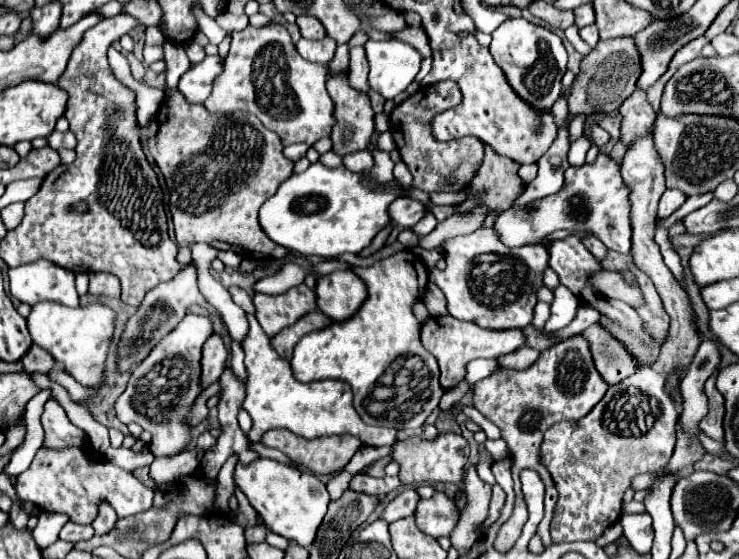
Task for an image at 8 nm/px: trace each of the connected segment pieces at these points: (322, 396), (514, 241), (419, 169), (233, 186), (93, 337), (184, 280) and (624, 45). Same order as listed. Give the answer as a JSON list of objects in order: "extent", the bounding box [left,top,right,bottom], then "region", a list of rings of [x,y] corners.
[{"extent":[244,315,398,447],"region":[[[248,315],[250,331],[244,339],[244,353],[246,353],[246,369],[248,369],[248,383],[246,383],[246,411],[250,413],[254,425],[248,433],[250,441],[260,441],[260,437],[270,429],[288,429],[304,439],[324,437],[324,435],[354,435],[368,447],[382,447],[392,445],[398,439],[398,431],[394,427],[374,427],[366,425],[352,405],[352,389],[348,383],[342,381],[312,381],[300,383],[294,379],[290,359],[280,357],[272,345],[270,337],[260,327],[254,315]]]},{"extent":[494,155,632,253],"region":[[[598,155],[594,163],[584,163],[582,167],[568,167],[564,171],[564,185],[558,193],[536,201],[534,209],[514,207],[506,209],[496,219],[494,229],[502,235],[508,247],[522,247],[526,243],[542,243],[542,239],[556,231],[588,231],[594,233],[608,249],[618,253],[630,253],[632,225],[630,225],[630,187],[622,181],[620,163],[610,155]]]},{"extent":[390,81,484,193],"region":[[[440,81],[434,85],[422,87],[420,91],[410,95],[404,103],[396,105],[390,113],[390,133],[394,137],[396,149],[414,177],[414,187],[420,191],[426,191],[426,193],[462,191],[468,187],[468,183],[474,179],[476,171],[482,165],[484,143],[478,137],[462,137],[450,143],[438,143],[430,135],[428,125],[430,125],[432,115],[455,107],[461,99],[461,91],[454,81]]]},{"extent":[148,91,294,259],"region":[[[172,91],[150,121],[148,151],[170,187],[170,213],[178,245],[186,247],[188,243],[208,243],[214,249],[236,251],[244,259],[264,259],[248,255],[270,255],[266,259],[282,259],[288,251],[268,239],[258,223],[262,203],[276,193],[278,185],[288,179],[294,169],[294,161],[286,159],[282,149],[284,145],[278,135],[266,129],[256,115],[246,111],[224,115],[210,113],[204,105],[188,103],[180,91]]]},{"extent":[28,301,116,387],"region":[[[40,301],[32,307],[32,313],[28,317],[28,329],[32,335],[32,341],[40,347],[44,347],[46,351],[52,353],[52,357],[64,365],[64,369],[84,387],[100,387],[104,385],[104,371],[106,371],[106,357],[108,357],[108,349],[112,343],[112,335],[114,335],[114,327],[116,327],[116,311],[112,311],[108,305],[104,303],[92,303],[86,307],[66,307],[62,303],[54,303],[54,301]]]},{"extent":[118,263,220,371],"region":[[[194,263],[182,267],[178,274],[166,283],[160,283],[158,287],[154,287],[142,301],[142,305],[138,307],[138,311],[130,317],[126,331],[122,335],[122,343],[118,349],[118,365],[122,371],[128,371],[132,365],[138,365],[142,359],[146,359],[146,355],[154,349],[154,345],[166,337],[186,314],[187,307],[192,303],[199,301],[199,305],[203,306],[209,311],[210,315],[220,317],[214,309],[210,309],[210,303],[206,301],[205,297],[200,293],[197,279],[198,271],[194,267]]]},{"extent":[568,37,642,115],"region":[[[632,37],[599,40],[592,49],[592,53],[582,59],[580,69],[582,71],[574,79],[572,91],[568,95],[570,115],[576,115],[576,113],[596,115],[596,113],[618,111],[622,101],[628,99],[636,89],[636,81],[642,73],[640,55]]]}]

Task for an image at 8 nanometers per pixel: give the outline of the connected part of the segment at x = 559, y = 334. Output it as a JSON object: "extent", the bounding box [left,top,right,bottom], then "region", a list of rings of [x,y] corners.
{"extent":[554,303,600,341],"region":[[[580,303],[578,313],[576,313],[576,319],[566,329],[556,331],[554,333],[554,339],[556,341],[564,341],[564,339],[568,339],[572,335],[578,335],[584,329],[588,329],[590,325],[594,325],[598,319],[600,319],[600,315],[598,315],[598,311],[594,311],[594,307],[586,307],[586,303]]]}

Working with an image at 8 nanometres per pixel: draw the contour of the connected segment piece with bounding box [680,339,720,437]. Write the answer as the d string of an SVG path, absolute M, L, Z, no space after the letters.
M702 339L692 363L688 365L680 381L680 391L684 397L680 421L682 427L694 437L698 437L698 423L706 415L706 407L708 407L704 383L718 369L718 365L720 365L718 343L712 339Z

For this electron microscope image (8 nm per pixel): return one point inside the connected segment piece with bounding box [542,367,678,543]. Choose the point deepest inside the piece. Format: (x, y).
(592, 464)

